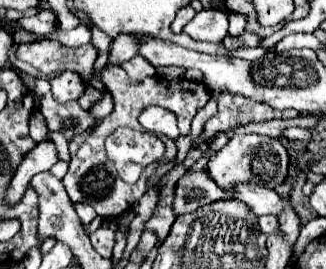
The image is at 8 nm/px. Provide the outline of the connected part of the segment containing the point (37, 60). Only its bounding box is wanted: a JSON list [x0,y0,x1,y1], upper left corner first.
[17,39,101,109]

